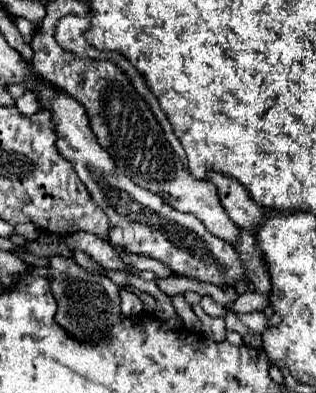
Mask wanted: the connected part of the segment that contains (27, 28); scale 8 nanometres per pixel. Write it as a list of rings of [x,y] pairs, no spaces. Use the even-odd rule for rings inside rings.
[[[18,17],[18,21],[16,21],[16,27],[18,27],[18,31],[20,31],[20,35],[22,35],[24,43],[28,43],[28,45],[30,45],[30,41],[32,41],[32,35],[34,35],[34,25],[32,25],[30,21],[26,21],[26,19],[20,19],[20,17]]]

